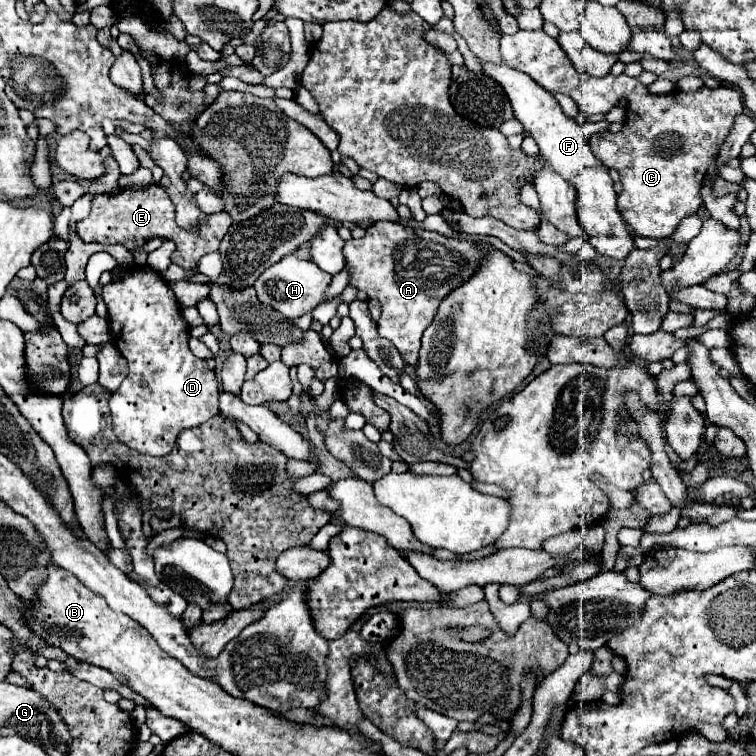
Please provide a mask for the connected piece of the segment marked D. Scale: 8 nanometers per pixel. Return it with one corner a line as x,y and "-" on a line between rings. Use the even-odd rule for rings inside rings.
155,271
123,275
121,281
103,287
103,299
109,311
111,343
129,365
127,377
109,399
113,431
119,441
139,453
167,455
183,429
199,427
219,415
215,373
189,351
189,325
181,317
169,283
-
131,407
143,407
143,417
131,417

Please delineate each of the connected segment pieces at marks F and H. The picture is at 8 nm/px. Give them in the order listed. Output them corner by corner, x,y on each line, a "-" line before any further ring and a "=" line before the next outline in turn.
479,61
479,63
483,67
483,73
495,79
505,89
511,101
515,119
535,139
541,155
551,163
551,167
563,179
575,185
579,221
583,229
587,231
589,241
595,247
595,251
603,257
623,261
635,249
635,241
633,241
633,235
629,233
627,223
623,223
623,217
619,215
617,193
613,189
613,181
607,173
607,167
591,153
591,147
589,147
589,135
605,131
609,127
609,121
603,119
603,121
589,121
585,125
577,125
561,111
553,93
549,93
547,89
531,81
527,73
517,71
509,67
507,63
485,63
485,61
=
287,255
279,263
273,263
271,267
267,267
267,271
263,271
263,275
259,275
259,279
255,281
255,291
257,291
261,303
273,307
287,319
297,319
303,313
317,307
329,281
331,281
331,275
327,275
325,271
315,267
315,263
303,261
295,255

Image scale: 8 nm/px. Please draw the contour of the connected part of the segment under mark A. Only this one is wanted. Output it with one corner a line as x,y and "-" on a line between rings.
377,221
367,227
361,239
349,239
343,247
343,255
349,283
381,303
383,317
377,323
379,335
397,347
405,363
413,365
419,357
421,335
433,321
439,301
475,271
475,263
479,265
483,251
475,249
471,241
449,239
425,229
411,229
403,223

